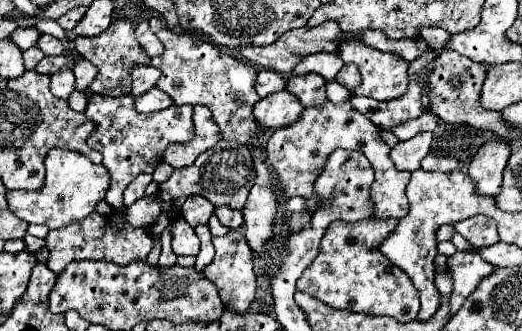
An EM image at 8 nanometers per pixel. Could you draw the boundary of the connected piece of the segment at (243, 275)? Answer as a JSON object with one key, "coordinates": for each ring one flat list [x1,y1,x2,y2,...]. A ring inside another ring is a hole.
{"coordinates":[[230,231,224,237,214,237,212,239,216,255,212,259,210,265,206,265,204,273,210,281,214,281,214,285,218,287,218,295,224,303,226,309,232,309,236,313,244,313,256,293,256,275,254,275,254,257,252,257,252,249,246,241,246,237,242,233]]}

